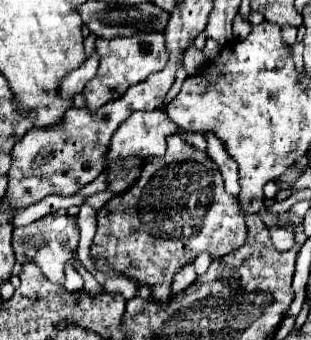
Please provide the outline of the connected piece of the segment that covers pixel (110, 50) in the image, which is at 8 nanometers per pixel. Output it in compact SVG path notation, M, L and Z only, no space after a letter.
M132 34L126 38L112 38L112 40L98 38L96 40L96 52L100 56L98 74L86 84L86 88L82 92L88 110L98 110L106 102L120 98L132 84L146 80L150 74L162 70L168 62L168 50L166 50L164 36Z

